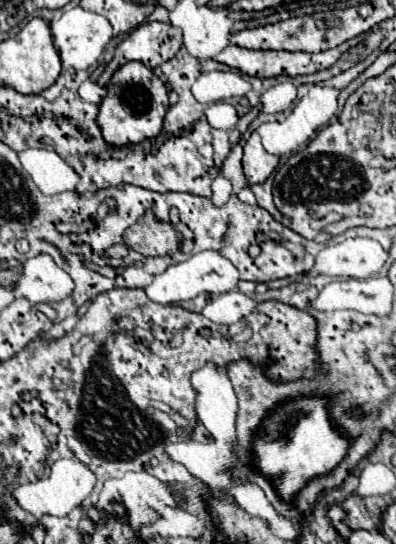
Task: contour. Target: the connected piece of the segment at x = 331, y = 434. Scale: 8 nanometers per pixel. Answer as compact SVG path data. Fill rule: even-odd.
M301 398L281 404L263 420L259 436L253 442L257 468L277 486L283 500L291 500L309 478L331 472L347 454L349 442L333 428L325 400Z

